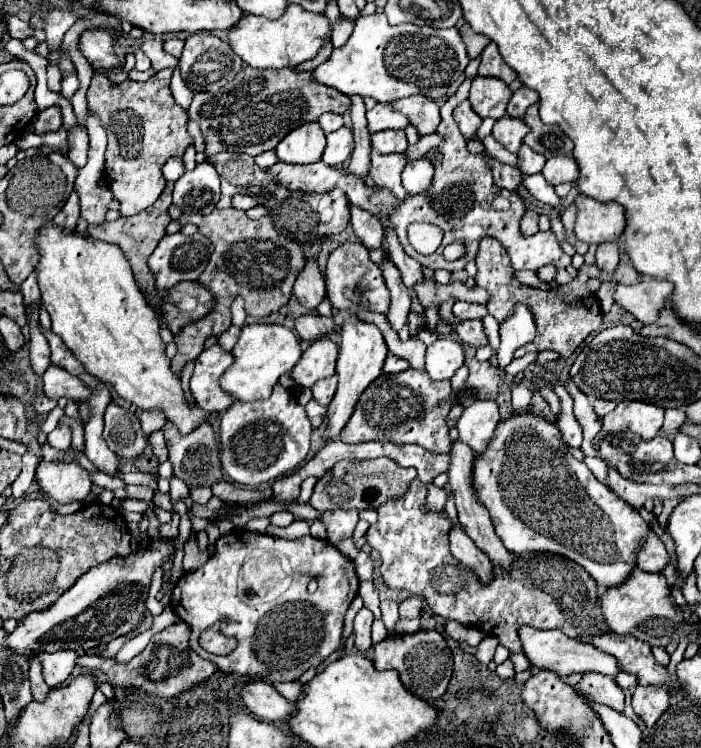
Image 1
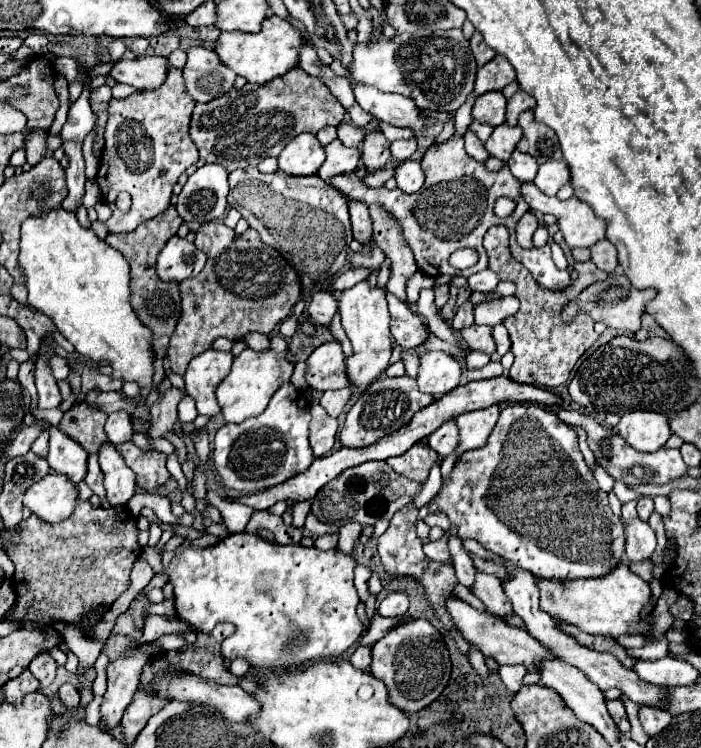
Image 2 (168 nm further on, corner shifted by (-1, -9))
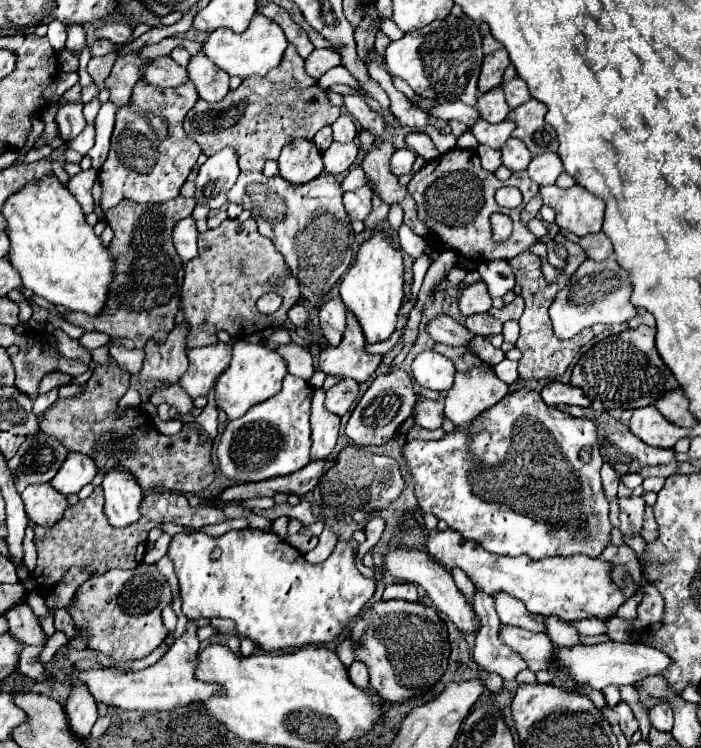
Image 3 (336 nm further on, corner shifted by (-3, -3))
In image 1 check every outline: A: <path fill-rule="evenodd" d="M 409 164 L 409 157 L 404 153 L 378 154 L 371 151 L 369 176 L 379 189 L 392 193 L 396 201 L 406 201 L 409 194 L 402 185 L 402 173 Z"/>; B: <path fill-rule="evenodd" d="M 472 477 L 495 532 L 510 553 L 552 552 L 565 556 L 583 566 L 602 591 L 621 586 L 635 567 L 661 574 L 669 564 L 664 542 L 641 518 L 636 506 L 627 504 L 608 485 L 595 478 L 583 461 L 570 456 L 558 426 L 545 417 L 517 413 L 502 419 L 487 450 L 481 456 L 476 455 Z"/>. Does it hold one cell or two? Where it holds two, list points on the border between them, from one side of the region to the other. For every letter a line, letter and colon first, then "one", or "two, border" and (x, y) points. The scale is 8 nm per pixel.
A: one
B: two, border (651, 532), (646, 536), (645, 542), (637, 551), (636, 566)

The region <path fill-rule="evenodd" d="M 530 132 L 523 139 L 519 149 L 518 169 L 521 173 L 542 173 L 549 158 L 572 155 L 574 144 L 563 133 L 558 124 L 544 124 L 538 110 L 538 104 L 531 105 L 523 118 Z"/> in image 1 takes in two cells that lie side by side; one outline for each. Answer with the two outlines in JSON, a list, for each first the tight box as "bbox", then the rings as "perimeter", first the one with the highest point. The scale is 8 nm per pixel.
[{"bbox":[523,104,574,159],"perimeter":[[[538,104],[530,106],[523,120],[530,129],[523,143],[531,150],[543,154],[546,159],[572,155],[574,144],[571,138],[563,133],[558,124],[544,124]]]},{"bbox":[517,143,547,175],"perimeter":[[[525,143],[521,145],[517,157],[518,169],[521,173],[529,175],[542,173],[545,163],[547,162],[543,154],[538,154],[538,152],[531,150]]]}]

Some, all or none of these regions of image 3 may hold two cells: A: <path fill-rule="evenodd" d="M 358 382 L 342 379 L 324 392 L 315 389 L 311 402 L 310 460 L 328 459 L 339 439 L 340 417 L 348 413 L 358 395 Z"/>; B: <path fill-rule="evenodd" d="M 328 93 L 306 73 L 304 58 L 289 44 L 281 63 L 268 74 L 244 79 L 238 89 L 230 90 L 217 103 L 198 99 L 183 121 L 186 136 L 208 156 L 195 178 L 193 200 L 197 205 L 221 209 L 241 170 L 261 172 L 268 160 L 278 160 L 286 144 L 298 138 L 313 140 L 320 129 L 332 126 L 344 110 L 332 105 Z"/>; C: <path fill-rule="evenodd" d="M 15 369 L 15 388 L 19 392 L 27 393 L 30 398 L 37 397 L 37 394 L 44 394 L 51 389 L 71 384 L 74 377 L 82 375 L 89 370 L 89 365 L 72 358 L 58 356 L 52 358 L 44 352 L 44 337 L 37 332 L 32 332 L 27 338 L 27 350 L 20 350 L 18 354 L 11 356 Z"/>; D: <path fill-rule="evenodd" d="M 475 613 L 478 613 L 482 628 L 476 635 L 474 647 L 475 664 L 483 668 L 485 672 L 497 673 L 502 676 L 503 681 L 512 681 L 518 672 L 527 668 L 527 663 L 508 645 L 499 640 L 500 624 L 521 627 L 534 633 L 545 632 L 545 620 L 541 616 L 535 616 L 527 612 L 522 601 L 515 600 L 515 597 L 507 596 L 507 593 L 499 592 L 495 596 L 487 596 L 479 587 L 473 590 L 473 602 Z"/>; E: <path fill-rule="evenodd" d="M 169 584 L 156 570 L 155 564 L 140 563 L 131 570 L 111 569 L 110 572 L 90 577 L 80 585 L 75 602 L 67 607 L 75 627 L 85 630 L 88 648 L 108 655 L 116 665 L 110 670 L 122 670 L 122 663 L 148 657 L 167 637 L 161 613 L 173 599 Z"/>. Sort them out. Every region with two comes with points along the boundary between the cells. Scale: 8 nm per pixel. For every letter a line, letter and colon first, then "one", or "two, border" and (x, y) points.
A: two, border (325, 392), (323, 405), (339, 417)
B: two, border (208, 157), (222, 148), (230, 147), (236, 152), (237, 164), (241, 169)
C: two, border (73, 377), (60, 371), (49, 372), (38, 384), (37, 393)
D: two, border (493, 596), (495, 612), (500, 623)
E: one

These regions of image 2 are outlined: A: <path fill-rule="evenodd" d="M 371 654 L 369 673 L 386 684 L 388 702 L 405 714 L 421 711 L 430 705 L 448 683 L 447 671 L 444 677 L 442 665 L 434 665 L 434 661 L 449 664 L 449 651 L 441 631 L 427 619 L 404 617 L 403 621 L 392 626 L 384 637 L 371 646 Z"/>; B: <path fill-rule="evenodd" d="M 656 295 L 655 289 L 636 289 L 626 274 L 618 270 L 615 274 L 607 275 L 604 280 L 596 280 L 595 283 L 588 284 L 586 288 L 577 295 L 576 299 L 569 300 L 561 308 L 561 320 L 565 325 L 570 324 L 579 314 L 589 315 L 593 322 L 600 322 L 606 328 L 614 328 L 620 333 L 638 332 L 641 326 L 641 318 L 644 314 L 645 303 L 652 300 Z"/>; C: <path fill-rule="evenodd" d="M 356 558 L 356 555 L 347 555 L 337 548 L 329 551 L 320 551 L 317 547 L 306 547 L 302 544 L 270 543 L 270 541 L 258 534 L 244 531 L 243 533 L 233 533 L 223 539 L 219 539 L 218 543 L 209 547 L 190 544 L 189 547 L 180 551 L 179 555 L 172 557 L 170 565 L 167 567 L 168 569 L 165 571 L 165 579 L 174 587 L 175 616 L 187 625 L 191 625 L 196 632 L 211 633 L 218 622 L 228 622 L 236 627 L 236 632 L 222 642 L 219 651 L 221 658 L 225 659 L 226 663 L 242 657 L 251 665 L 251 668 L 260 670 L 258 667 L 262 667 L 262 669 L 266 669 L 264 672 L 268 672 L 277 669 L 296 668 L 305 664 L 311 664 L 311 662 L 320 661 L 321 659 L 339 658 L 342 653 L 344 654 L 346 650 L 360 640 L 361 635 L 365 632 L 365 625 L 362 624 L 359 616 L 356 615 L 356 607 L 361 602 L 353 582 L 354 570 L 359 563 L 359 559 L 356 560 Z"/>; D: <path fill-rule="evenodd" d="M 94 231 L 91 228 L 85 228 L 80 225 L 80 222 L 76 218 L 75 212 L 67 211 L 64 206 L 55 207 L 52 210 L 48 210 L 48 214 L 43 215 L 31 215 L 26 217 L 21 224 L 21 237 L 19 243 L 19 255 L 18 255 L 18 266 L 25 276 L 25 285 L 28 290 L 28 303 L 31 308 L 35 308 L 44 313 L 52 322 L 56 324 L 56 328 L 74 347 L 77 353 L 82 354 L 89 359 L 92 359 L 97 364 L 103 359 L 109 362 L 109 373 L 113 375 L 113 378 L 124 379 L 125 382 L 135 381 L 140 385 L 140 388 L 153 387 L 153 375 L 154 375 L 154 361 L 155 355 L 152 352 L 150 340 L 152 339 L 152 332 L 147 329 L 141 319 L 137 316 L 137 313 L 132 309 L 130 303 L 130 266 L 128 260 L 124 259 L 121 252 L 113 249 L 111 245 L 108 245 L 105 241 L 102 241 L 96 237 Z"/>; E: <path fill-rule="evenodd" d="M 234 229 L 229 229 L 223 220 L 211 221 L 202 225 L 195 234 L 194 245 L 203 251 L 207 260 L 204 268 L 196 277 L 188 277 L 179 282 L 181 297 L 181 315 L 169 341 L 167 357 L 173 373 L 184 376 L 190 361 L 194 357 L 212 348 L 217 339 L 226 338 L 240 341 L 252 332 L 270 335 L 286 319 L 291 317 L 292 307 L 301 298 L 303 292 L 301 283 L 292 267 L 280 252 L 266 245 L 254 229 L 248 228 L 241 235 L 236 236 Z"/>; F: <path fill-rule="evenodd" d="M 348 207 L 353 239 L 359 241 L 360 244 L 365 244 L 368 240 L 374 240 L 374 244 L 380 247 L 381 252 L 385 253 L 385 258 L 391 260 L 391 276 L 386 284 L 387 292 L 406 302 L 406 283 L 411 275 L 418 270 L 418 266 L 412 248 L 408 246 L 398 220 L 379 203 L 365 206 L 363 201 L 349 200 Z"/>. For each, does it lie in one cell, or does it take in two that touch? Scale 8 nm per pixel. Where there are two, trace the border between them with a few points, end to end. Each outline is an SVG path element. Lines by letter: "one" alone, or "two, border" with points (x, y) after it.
A: one
B: one
C: one
D: one
E: one
F: two, border (369, 206), (368, 213), (372, 221), (373, 239)

